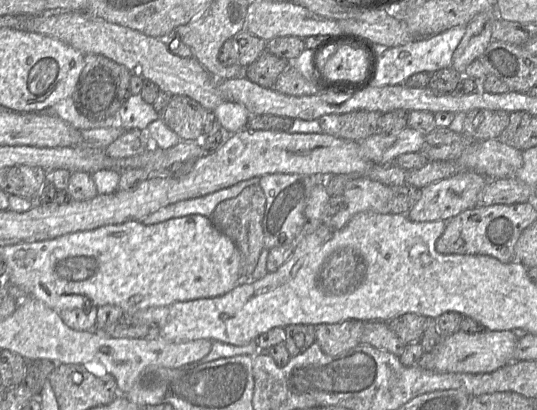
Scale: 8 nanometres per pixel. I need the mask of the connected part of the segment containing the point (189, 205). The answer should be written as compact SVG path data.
M254 177L198 198L177 201L143 218L141 223L157 224L188 215L202 215L210 219L211 214L220 202L236 197L248 186L259 185L259 179L260 177Z

